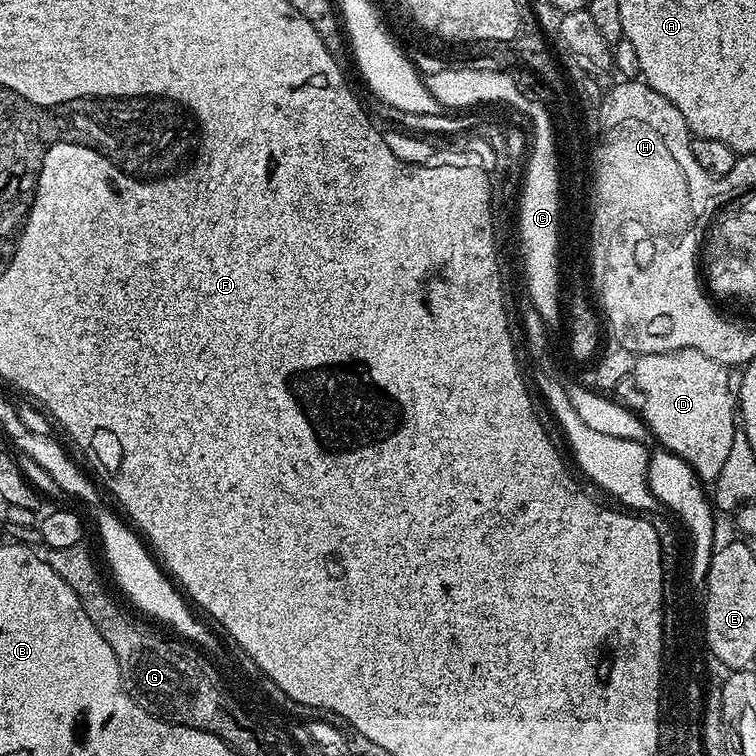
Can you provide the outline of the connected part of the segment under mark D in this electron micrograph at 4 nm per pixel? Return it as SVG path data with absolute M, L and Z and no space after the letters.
M693 348L677 352L637 355L636 385L642 397L642 419L648 431L661 449L680 456L696 472L703 482L714 482L722 472L722 465L734 446L734 434L738 431L738 412L734 407L734 387L728 381L729 369L714 358Z

